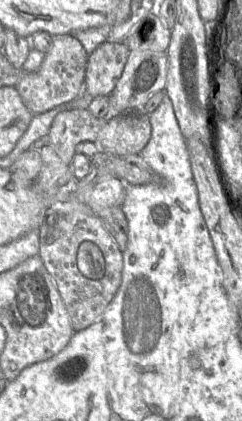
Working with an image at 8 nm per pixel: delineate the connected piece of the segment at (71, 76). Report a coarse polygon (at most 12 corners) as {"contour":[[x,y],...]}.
{"contour":[[74,34],[53,37],[16,89],[33,115],[84,92],[88,54]]}

